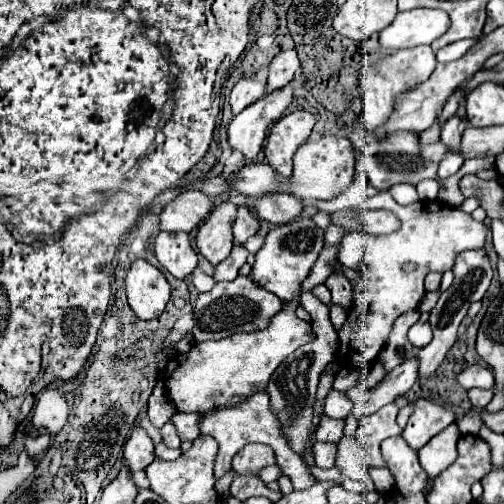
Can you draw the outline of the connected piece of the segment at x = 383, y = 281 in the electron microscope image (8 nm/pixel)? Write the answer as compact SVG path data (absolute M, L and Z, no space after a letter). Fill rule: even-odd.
M381 191L377 195L377 205L383 207L399 207L399 215L401 227L395 233L389 235L367 235L367 247L365 247L365 257L363 257L363 269L359 269L361 275L361 285L355 285L353 289L353 297L355 297L355 309L349 313L349 327L341 327L339 329L339 337L341 341L355 353L355 359L359 365L371 365L377 359L377 353L381 351L381 345L385 341L385 337L389 335L389 329L393 325L393 321L407 311L413 311L421 305L423 297L425 297L425 289L423 289L423 279L427 273L431 271L439 271L445 273L453 267L455 257L465 251L465 249L481 249L485 243L485 235L487 235L487 227L475 219L471 219L471 215L461 213L455 207L449 207L445 203L439 201L417 201L411 205L399 205L387 191ZM405 263L415 263L417 269L413 273L405 273L403 265Z

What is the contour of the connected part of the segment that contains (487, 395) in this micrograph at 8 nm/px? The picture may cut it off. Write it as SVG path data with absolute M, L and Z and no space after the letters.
M471 389L469 391L469 401L475 409L483 409L493 397L493 391L487 391L487 389Z

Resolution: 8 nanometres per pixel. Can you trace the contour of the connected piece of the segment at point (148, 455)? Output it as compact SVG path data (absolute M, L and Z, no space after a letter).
M135 427L129 441L125 443L125 463L129 465L129 469L135 471L143 471L153 459L155 459L155 449L153 449L153 441L147 435L145 429Z

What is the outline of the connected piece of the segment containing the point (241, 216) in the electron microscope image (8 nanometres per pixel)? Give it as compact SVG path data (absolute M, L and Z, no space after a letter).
M239 207L237 219L233 223L233 235L235 235L235 243L247 243L247 239L251 235L255 235L259 229L259 219L245 207Z

